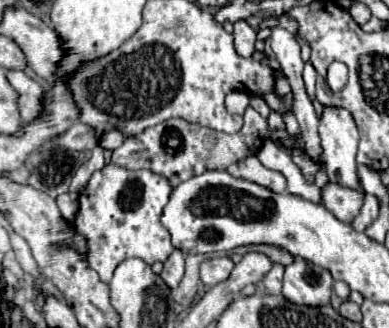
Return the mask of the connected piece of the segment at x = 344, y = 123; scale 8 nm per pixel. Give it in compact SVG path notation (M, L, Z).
M325 107L319 119L319 137L329 181L359 189L355 163L359 131L351 113L339 107Z

